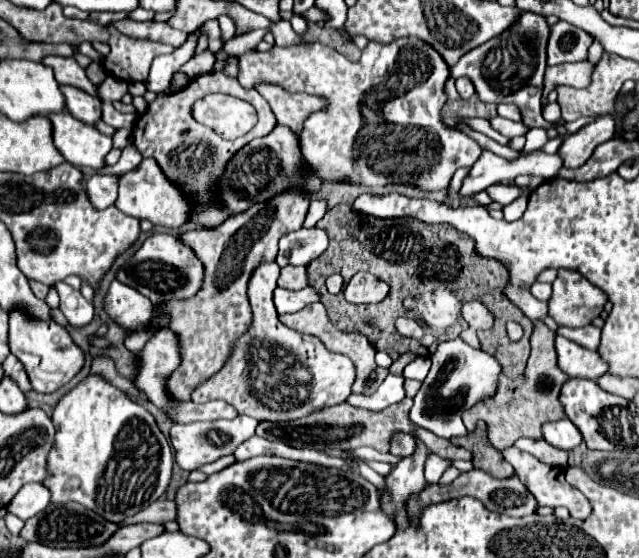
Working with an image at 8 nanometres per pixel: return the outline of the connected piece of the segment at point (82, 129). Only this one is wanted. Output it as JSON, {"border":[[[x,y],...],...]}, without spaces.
{"border":[[[53,112],[49,120],[53,124],[53,144],[67,162],[77,168],[103,168],[103,160],[113,148],[109,136],[91,124],[83,124],[69,112]]]}

